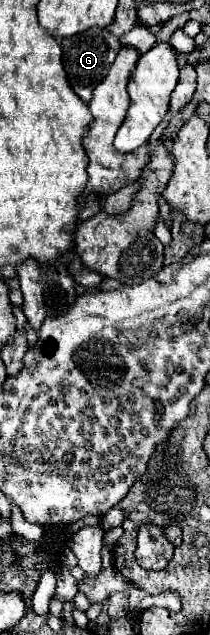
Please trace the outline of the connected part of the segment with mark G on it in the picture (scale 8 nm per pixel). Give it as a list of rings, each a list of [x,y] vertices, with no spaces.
[[[91,28],[85,30],[77,36],[69,36],[61,40],[61,48],[63,48],[63,66],[67,72],[67,80],[73,88],[73,92],[83,100],[89,102],[93,88],[107,76],[117,52],[121,50],[119,40],[107,30],[107,28]]]

